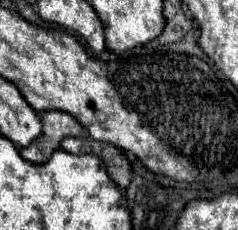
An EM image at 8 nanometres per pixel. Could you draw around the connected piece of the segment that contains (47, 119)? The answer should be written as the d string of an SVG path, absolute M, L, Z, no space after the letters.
M45 112L43 116L43 132L39 138L35 138L29 146L21 148L21 156L33 164L43 164L51 158L55 150L59 150L61 140L67 136L79 138L85 134L83 126L65 112Z

